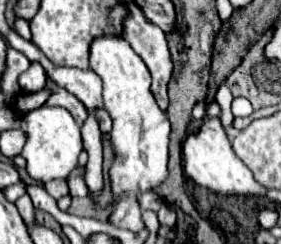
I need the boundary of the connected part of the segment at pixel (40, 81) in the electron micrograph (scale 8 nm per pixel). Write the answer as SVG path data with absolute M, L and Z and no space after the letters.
M32 63L28 71L24 71L20 77L18 77L18 83L22 87L22 91L26 93L36 93L40 89L44 89L46 85L46 73L44 69L38 65L38 63Z

